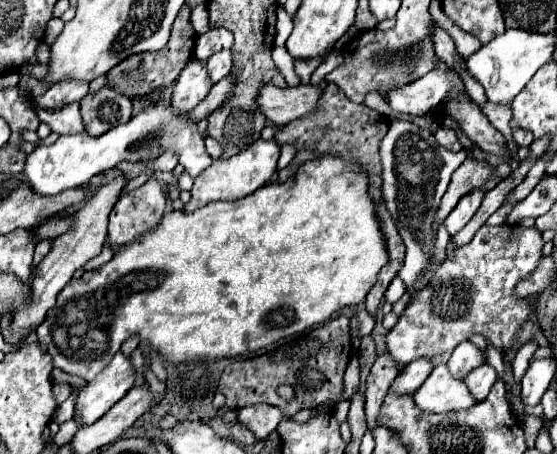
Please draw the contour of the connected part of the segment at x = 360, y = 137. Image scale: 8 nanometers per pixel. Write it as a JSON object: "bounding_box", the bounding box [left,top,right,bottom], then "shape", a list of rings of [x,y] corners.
{"bounding_box":[274,84,388,194],"shape":[[[328,84],[322,100],[320,100],[320,110],[316,110],[316,114],[310,114],[308,118],[300,118],[296,122],[286,124],[282,130],[276,132],[274,142],[278,146],[284,144],[292,144],[296,148],[296,156],[292,158],[292,162],[284,168],[278,170],[280,182],[286,182],[300,164],[304,164],[306,160],[312,160],[316,156],[322,156],[324,152],[332,152],[338,154],[342,158],[352,158],[352,160],[360,160],[360,164],[368,170],[368,178],[370,178],[370,186],[372,186],[372,194],[380,194],[380,186],[382,186],[382,166],[380,166],[380,156],[378,156],[378,148],[382,138],[388,132],[388,118],[366,108],[364,104],[354,104],[352,100],[346,98],[346,94],[336,86],[336,84]]]}

